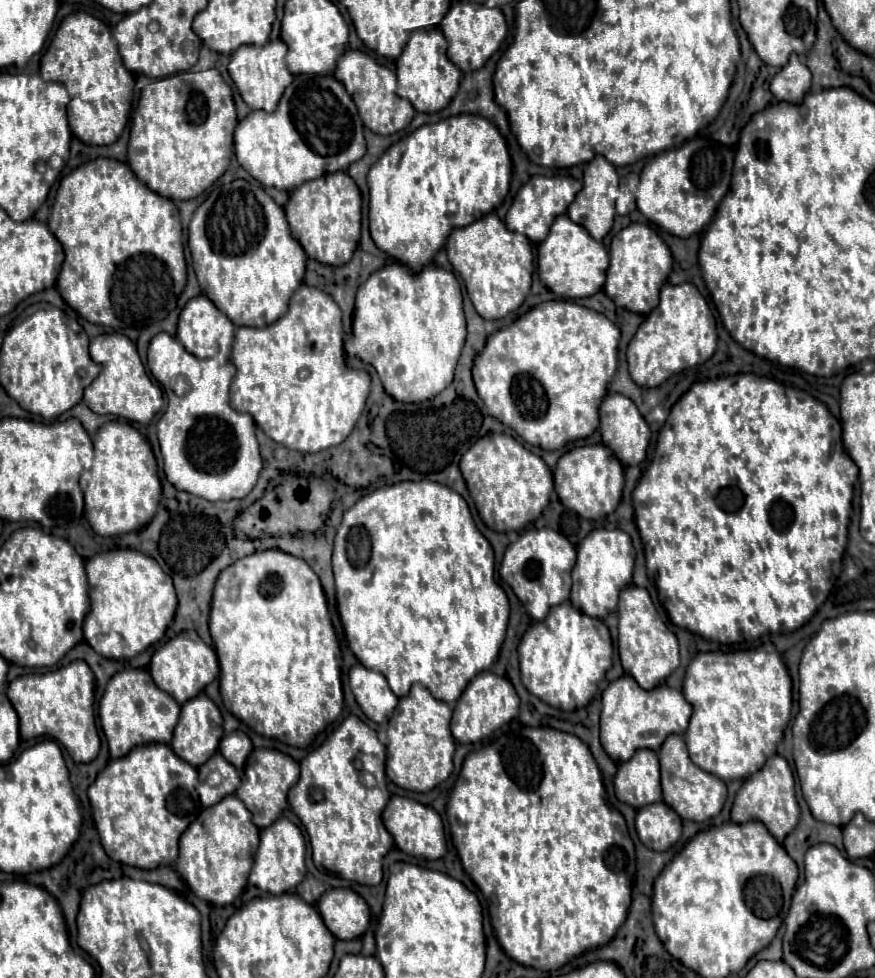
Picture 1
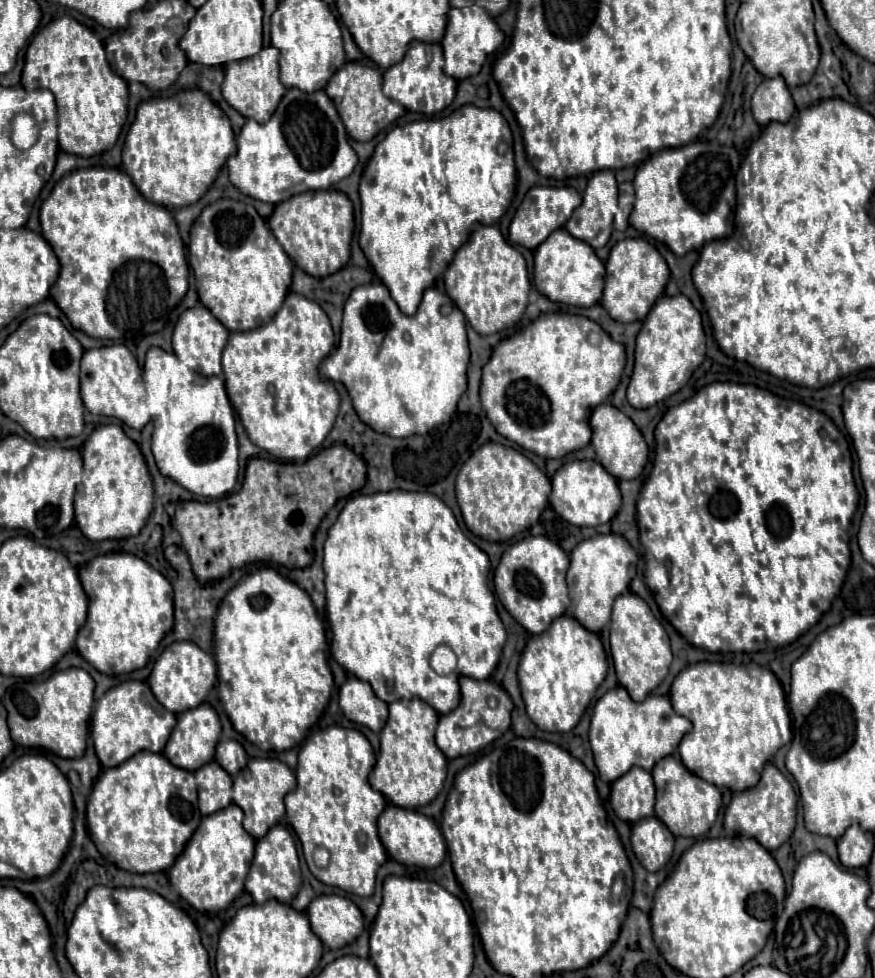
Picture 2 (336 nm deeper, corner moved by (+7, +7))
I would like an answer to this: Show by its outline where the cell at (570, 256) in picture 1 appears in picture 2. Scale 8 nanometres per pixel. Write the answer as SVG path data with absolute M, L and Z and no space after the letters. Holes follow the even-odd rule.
M564 227L552 231L548 239L534 251L534 285L550 301L574 307L592 307L602 297L604 275L604 263L598 259L594 249L584 241L572 237Z

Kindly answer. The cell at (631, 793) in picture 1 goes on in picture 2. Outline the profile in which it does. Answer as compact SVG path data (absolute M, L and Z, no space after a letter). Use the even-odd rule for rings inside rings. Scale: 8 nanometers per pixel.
M632 767L628 773L612 783L610 805L624 821L638 821L638 817L654 815L654 781L650 771Z

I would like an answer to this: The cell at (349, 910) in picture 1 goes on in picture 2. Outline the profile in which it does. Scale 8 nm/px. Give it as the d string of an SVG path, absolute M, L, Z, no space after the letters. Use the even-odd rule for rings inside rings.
M320 895L306 909L308 921L322 937L322 943L330 949L350 945L364 929L364 917L360 909L340 895Z

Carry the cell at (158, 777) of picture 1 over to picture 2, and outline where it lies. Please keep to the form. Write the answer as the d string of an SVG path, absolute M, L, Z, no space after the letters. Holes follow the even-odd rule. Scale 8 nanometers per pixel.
M140 751L118 767L102 769L100 777L94 783L94 789L86 807L88 831L92 841L98 845L98 851L114 865L132 873L158 873L166 871L178 853L182 853L186 841L192 837L202 815L198 813L198 793L194 773L178 769L162 753Z

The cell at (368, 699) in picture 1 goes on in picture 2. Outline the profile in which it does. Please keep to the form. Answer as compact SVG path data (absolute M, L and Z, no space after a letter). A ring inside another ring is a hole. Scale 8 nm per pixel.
M348 677L348 681L340 687L340 707L350 721L366 725L376 733L388 717L388 703L376 697L368 681L358 677Z

